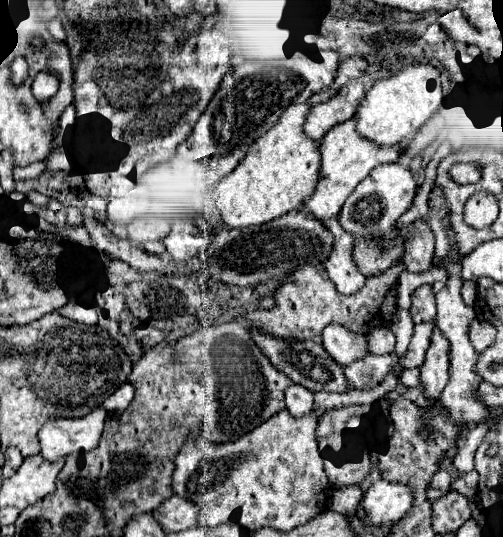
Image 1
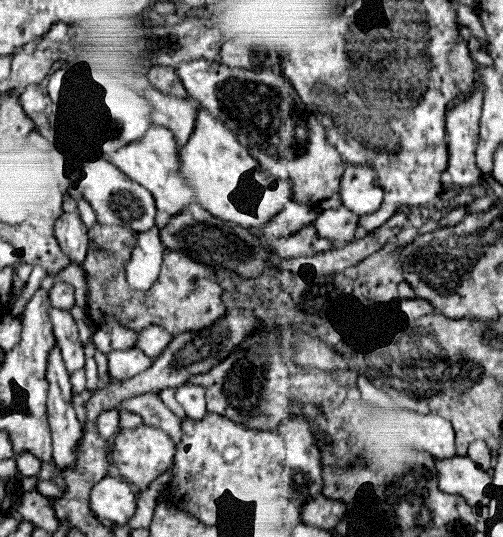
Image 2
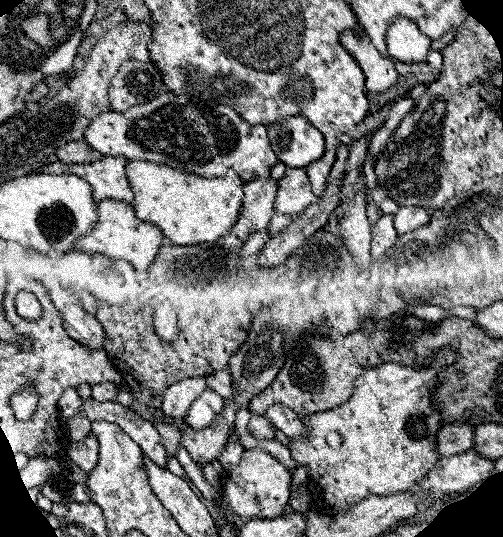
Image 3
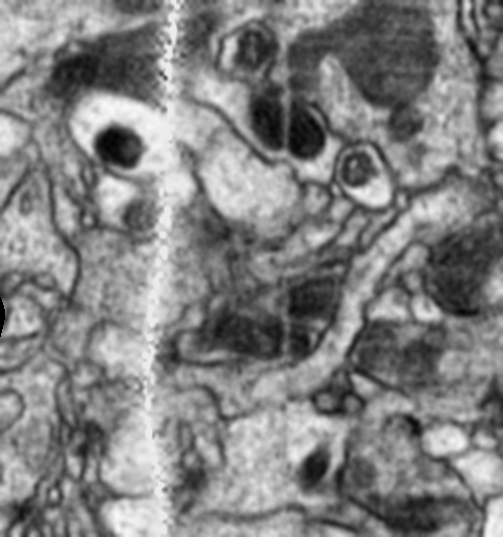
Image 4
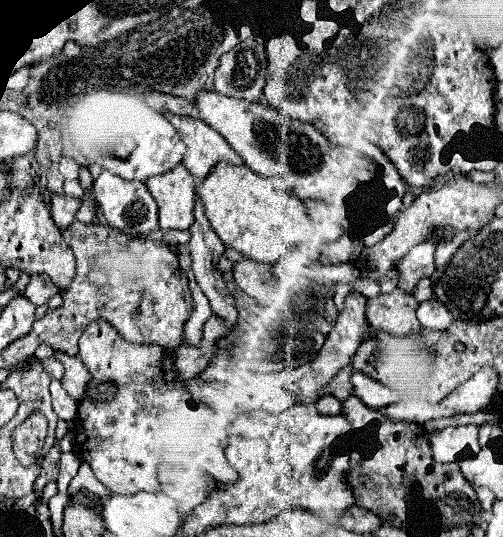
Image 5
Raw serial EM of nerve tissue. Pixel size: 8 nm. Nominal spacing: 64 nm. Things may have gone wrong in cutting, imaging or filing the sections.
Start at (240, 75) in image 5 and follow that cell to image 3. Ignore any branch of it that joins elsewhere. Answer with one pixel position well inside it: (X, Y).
(136, 81)

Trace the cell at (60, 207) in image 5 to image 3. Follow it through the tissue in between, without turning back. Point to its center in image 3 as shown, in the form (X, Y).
(84, 328)

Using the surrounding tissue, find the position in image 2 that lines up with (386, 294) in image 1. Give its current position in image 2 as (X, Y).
(104, 289)

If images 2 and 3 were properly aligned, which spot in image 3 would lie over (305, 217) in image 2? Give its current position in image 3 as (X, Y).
(263, 197)

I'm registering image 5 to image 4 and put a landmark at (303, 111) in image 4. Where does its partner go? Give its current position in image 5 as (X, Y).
(299, 127)

